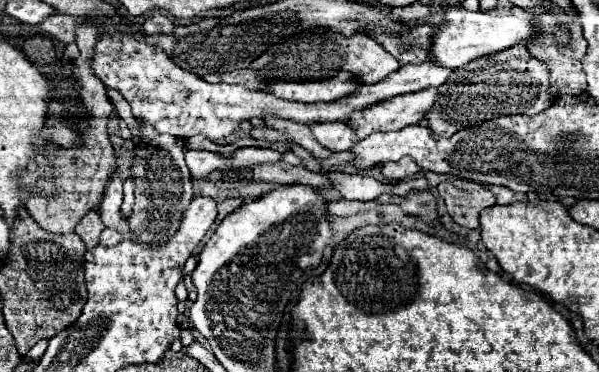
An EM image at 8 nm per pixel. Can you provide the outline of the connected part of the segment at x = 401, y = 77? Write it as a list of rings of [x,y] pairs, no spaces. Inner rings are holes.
[[[102,19],[104,23],[104,35],[100,41],[96,41],[96,55],[92,69],[96,77],[112,89],[118,89],[124,99],[130,103],[132,113],[136,119],[144,123],[152,123],[158,133],[168,133],[180,139],[192,137],[192,135],[206,135],[208,139],[216,141],[222,137],[232,135],[238,131],[238,125],[242,121],[248,121],[250,117],[262,117],[266,113],[274,113],[284,119],[294,119],[298,123],[318,123],[318,121],[346,121],[352,111],[362,109],[366,105],[392,99],[396,95],[404,93],[414,93],[422,91],[428,87],[440,87],[446,83],[448,75],[452,69],[440,67],[432,61],[420,63],[420,65],[402,65],[398,71],[392,75],[384,77],[376,85],[360,85],[358,93],[352,93],[350,97],[340,97],[338,101],[330,103],[294,103],[286,99],[278,99],[272,93],[266,91],[250,91],[242,85],[226,85],[226,83],[216,83],[210,85],[202,81],[194,73],[186,73],[178,65],[174,65],[162,49],[156,49],[152,45],[146,45],[144,33],[138,27],[140,37],[130,37],[118,31],[116,23],[110,19]]]

